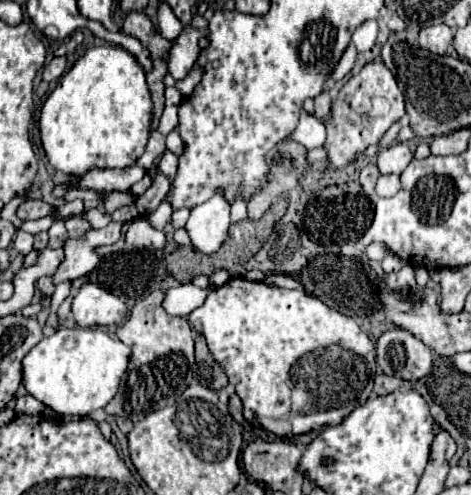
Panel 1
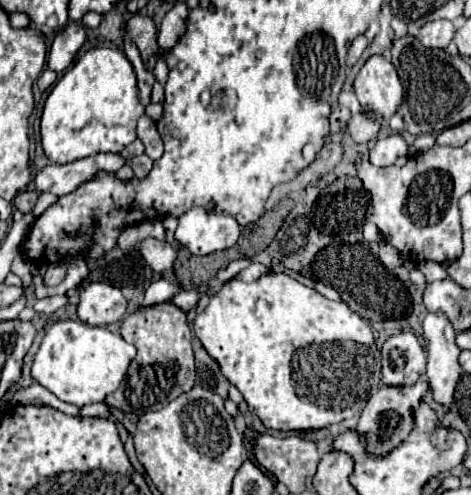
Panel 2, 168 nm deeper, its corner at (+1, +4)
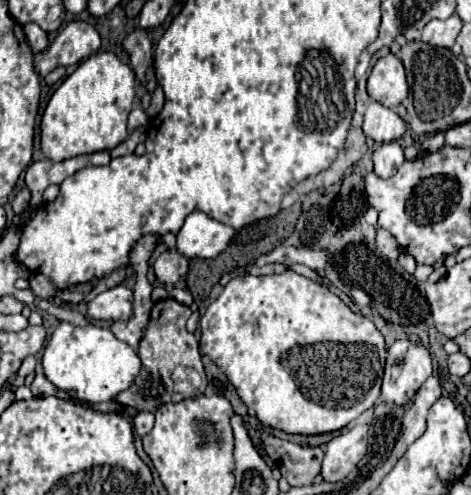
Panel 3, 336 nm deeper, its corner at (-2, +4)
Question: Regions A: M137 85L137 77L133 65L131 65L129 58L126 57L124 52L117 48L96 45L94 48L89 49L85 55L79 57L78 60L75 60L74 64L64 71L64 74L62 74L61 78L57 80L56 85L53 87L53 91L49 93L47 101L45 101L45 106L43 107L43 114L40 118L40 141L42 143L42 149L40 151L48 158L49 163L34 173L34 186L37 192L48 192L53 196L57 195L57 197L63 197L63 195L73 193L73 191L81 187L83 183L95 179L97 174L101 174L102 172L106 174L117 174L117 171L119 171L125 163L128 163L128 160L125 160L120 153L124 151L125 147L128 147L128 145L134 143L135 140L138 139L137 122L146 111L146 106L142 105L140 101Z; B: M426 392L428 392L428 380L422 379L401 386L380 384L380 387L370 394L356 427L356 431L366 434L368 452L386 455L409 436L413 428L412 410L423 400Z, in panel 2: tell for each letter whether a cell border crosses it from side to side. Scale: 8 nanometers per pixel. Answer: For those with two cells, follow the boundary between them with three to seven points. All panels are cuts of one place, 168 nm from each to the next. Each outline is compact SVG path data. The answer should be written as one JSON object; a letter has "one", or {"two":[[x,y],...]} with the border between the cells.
{"A":{"two":[[119,154],[97,152],[70,162],[49,163]]},"B":"one"}

